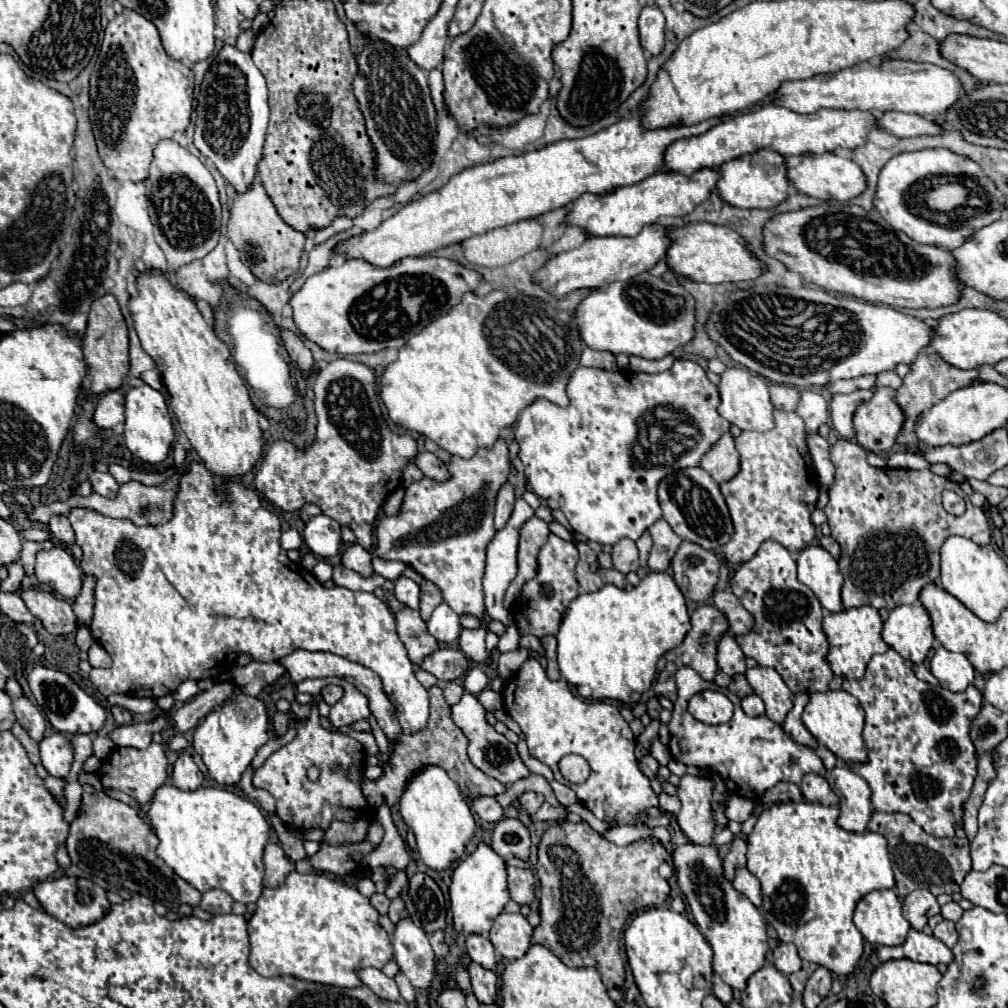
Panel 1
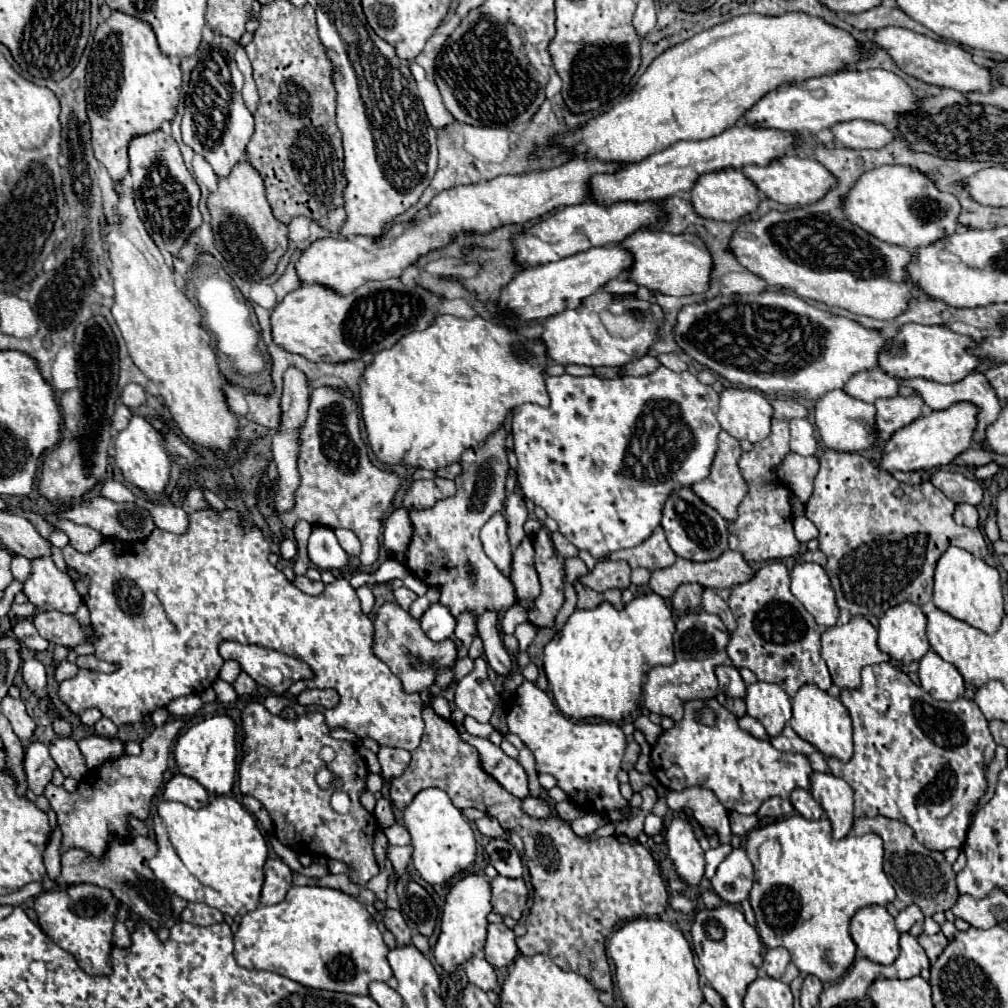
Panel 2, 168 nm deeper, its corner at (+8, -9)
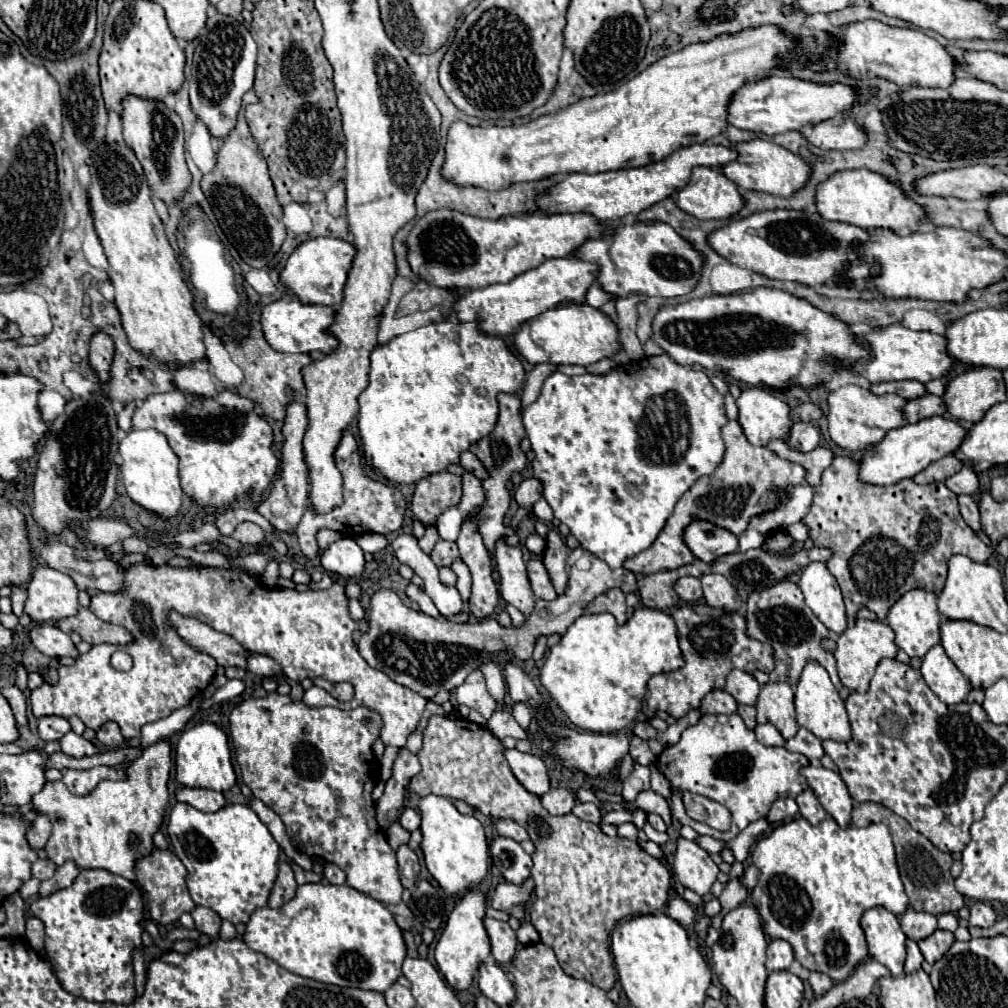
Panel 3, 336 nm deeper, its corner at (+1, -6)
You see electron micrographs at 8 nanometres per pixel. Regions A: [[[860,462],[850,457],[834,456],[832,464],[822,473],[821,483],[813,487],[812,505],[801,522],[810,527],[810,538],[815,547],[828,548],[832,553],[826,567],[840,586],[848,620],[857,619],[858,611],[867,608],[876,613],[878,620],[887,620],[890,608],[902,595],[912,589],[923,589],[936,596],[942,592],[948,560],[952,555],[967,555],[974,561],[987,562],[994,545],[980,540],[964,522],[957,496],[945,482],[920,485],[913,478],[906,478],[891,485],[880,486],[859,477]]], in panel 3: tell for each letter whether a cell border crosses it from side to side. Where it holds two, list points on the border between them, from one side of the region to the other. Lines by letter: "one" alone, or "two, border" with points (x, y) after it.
A: one

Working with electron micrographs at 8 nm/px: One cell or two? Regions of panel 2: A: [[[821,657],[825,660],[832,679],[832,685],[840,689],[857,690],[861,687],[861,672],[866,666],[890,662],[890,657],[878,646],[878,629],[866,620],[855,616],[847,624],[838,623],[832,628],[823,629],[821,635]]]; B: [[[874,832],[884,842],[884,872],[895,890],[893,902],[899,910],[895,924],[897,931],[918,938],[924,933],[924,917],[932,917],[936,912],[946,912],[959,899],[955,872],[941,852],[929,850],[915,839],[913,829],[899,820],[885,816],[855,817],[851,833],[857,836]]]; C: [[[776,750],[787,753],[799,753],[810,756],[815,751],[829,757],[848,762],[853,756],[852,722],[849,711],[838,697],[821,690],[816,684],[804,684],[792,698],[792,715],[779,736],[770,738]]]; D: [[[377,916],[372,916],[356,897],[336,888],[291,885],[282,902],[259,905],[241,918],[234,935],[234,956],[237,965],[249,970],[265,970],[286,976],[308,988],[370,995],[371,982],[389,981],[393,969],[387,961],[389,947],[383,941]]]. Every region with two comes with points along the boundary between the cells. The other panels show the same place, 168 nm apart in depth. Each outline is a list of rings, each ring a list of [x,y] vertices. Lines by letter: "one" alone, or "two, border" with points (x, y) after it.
A: one
B: two, border (899, 911), (915, 904), (924, 916)
C: two, border (789, 723), (790, 727), (816, 750)
D: one

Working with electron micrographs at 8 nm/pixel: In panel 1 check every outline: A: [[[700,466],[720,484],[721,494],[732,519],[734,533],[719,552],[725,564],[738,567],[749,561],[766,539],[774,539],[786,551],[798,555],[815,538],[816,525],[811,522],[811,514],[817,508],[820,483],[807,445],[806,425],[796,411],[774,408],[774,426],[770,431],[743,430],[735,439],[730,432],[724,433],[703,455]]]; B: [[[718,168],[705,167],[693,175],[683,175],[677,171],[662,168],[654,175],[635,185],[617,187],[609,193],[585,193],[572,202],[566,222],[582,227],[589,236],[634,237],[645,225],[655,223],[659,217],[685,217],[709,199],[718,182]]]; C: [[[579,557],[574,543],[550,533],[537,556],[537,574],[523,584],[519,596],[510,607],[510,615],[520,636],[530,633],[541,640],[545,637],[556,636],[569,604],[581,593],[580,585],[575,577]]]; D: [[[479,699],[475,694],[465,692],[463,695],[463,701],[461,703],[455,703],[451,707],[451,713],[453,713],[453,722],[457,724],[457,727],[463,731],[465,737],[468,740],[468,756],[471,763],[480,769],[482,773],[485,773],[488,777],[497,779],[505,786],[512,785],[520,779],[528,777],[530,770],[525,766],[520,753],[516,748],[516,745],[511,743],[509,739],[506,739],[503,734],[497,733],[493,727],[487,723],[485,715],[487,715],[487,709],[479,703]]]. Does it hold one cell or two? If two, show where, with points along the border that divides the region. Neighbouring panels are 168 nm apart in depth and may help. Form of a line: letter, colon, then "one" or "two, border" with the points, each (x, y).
A: two, border (734, 439), (733, 443), (739, 455), (738, 471), (730, 479), (720, 484)
B: one
C: one
D: one

